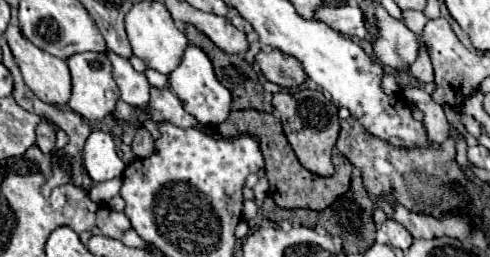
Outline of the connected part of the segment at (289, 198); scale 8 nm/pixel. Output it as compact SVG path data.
M234 110L234 112L230 112L228 120L216 128L216 132L220 136L252 134L252 136L260 138L260 148L262 148L264 158L266 158L266 178L270 182L270 196L274 198L274 202L280 208L326 210L338 196L342 196L350 188L350 174L352 174L354 166L342 154L338 154L338 152L334 154L336 172L332 176L324 178L324 176L312 174L310 170L302 168L302 164L294 156L284 132L282 132L280 120L276 116L272 116L272 114L258 112L258 110Z

